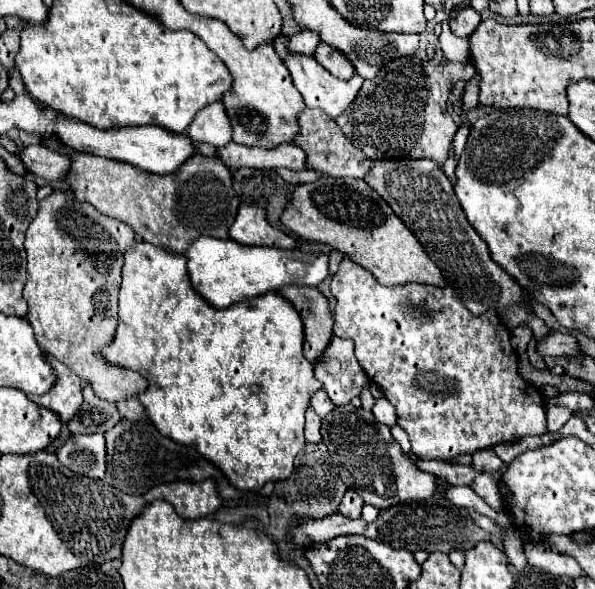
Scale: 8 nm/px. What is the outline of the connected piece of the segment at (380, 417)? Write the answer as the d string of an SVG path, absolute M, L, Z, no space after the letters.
M377 398L371 412L373 412L375 420L381 424L387 424L387 426L395 424L395 408L385 398Z

